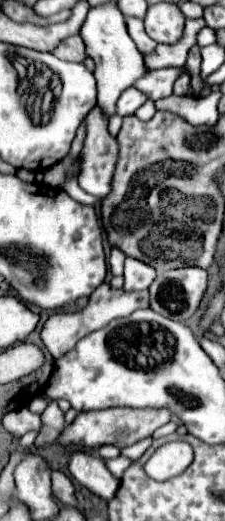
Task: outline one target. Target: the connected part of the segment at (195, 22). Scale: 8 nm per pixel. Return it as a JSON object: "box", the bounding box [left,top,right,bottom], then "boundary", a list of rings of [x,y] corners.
{"box":[142,19,204,69],"boundary":[[[186,19],[184,35],[174,45],[158,45],[152,53],[142,55],[146,69],[162,69],[162,67],[182,67],[186,63],[190,47],[196,43],[196,33],[204,27],[204,19]]]}

